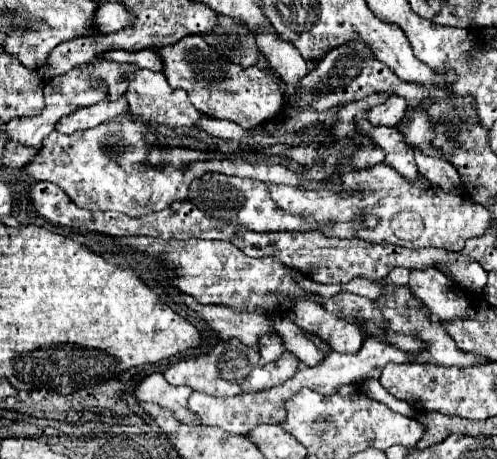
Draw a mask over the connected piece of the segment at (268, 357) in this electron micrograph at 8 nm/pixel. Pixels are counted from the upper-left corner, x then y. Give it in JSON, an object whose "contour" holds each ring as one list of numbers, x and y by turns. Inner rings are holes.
{"contour":[[273,333,273,335,263,335,263,337,261,337,261,343,259,343,261,365,275,361,283,351,285,351,285,347,283,347,283,341,281,341,281,337,279,337,277,333]]}

